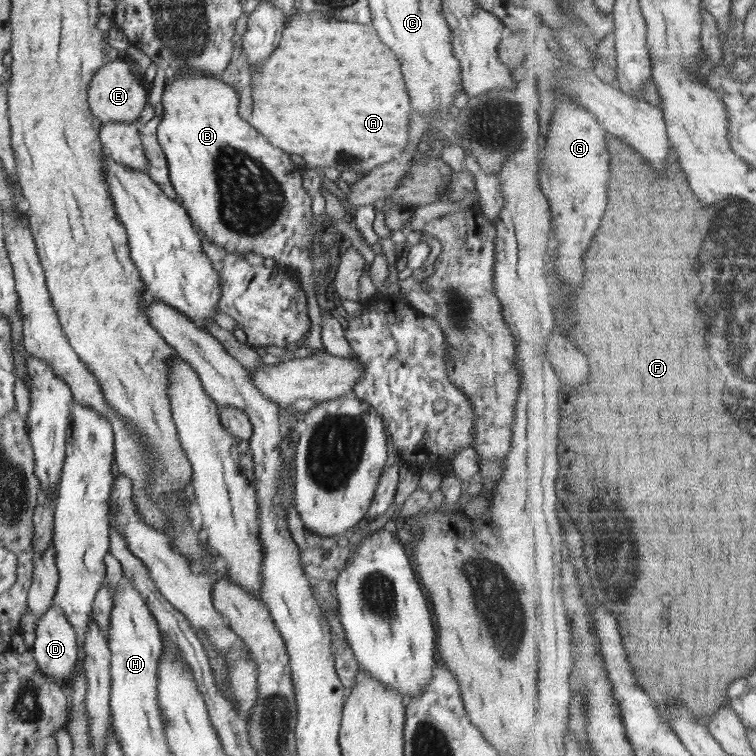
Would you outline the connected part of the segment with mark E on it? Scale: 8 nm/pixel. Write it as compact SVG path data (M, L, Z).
M112 59L102 65L100 70L94 73L90 85L88 85L88 104L92 114L101 123L108 122L137 122L140 113L148 106L149 95L139 79L130 71L130 64L122 59Z

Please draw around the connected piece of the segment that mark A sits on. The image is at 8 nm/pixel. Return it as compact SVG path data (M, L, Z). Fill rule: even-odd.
M308 12L306 14L293 13L289 17L289 22L283 30L282 40L276 46L276 50L268 56L268 60L258 66L254 73L251 73L252 92L252 113L247 121L256 128L260 134L264 135L268 142L281 148L284 152L297 154L305 160L305 167L323 168L332 166L340 172L353 170L359 176L368 174L374 167L382 165L402 154L409 140L408 132L408 112L410 112L410 100L408 100L408 90L400 74L400 64L394 56L392 50L386 48L386 44L380 42L376 27L370 24L351 24L350 22L339 22L338 20L328 20L320 12Z

